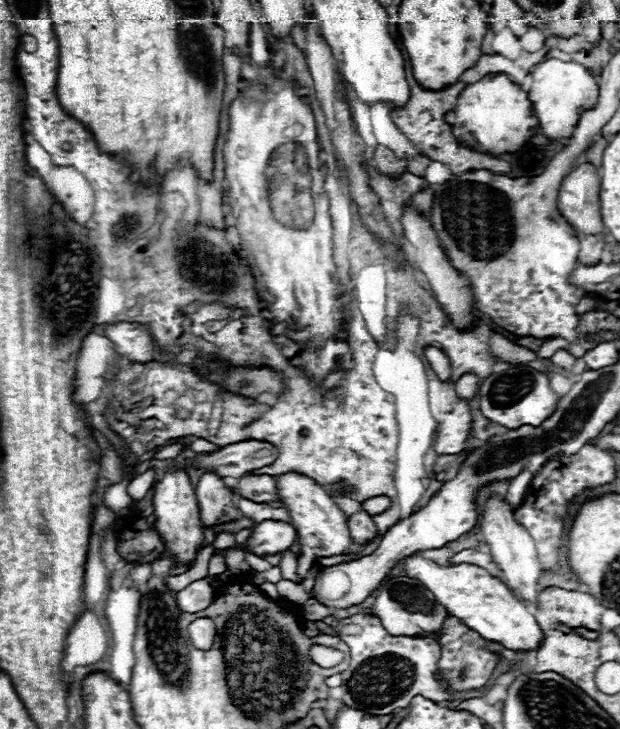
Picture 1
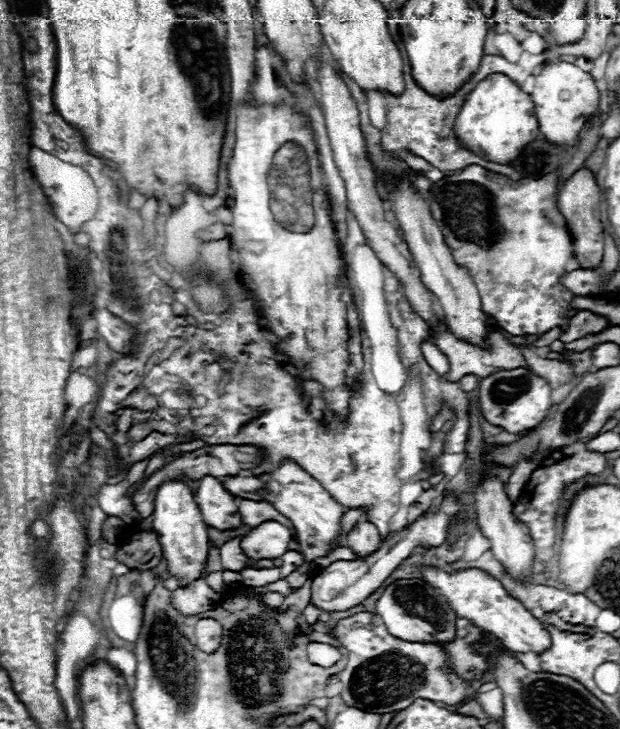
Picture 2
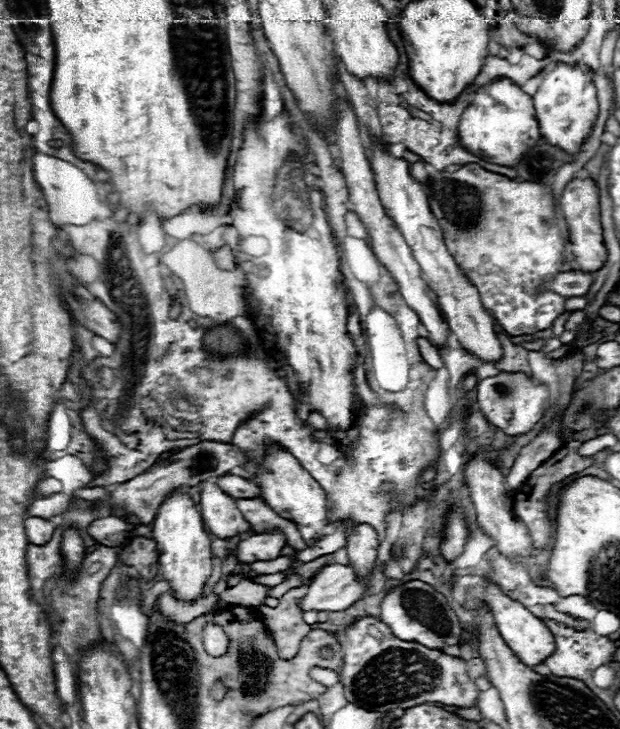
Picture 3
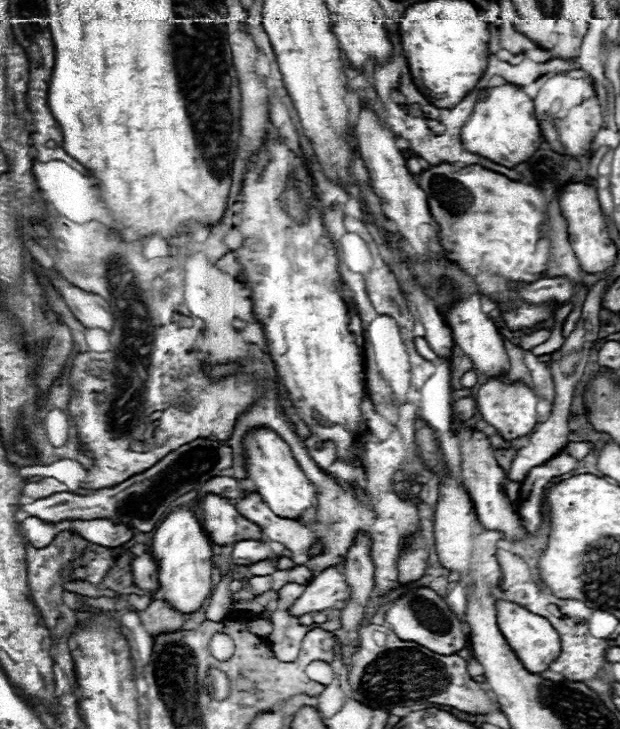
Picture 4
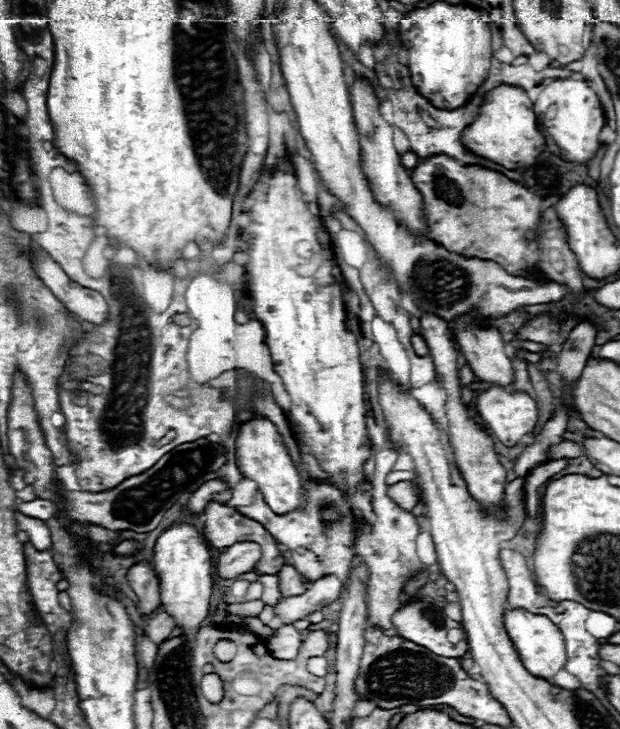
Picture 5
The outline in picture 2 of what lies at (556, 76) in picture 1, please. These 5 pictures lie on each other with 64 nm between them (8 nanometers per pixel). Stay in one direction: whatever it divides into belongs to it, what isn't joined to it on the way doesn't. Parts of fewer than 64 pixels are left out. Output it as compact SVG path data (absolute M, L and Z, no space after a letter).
M562 60L554 64L546 64L540 70L540 74L536 74L534 92L530 96L534 100L534 112L536 112L542 136L548 142L570 144L570 146L578 142L578 134L586 118L598 112L598 102L600 102L600 92L596 88L594 78L588 72L580 70L578 66Z

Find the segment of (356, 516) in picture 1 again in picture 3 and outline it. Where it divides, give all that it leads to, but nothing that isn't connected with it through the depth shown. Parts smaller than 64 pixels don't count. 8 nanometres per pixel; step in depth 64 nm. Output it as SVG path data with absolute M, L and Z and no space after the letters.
M358 524L348 536L346 552L350 558L350 564L356 568L358 576L364 578L376 562L378 556L378 536L372 526L368 524Z

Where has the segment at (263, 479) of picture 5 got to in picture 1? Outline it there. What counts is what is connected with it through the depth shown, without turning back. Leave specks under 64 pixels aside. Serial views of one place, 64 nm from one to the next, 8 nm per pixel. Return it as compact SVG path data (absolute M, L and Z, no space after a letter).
M296 472L280 474L276 480L278 480L280 500L290 510L292 524L298 530L298 544L300 544L298 574L300 574L300 578L304 578L304 574L316 562L316 558L340 556L340 554L352 552L354 540L350 536L350 528L348 528L348 522L346 522L346 514L338 508L338 504L334 502L334 498L330 494L326 494L308 476L300 476Z

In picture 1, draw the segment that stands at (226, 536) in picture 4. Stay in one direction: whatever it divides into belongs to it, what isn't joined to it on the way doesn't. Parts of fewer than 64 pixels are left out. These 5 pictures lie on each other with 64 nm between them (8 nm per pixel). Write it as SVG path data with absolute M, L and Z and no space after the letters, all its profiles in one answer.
M204 472L196 484L196 500L200 508L200 520L204 526L214 526L220 522L230 522L240 518L234 506L232 490L216 472Z

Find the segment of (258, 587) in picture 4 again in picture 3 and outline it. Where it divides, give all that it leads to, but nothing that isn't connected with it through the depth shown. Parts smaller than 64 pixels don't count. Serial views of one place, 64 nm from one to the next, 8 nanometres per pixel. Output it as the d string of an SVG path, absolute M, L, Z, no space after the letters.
M278 572L271 575L260 575L255 578L255 583L261 584L264 586L275 587L284 580L284 574Z

